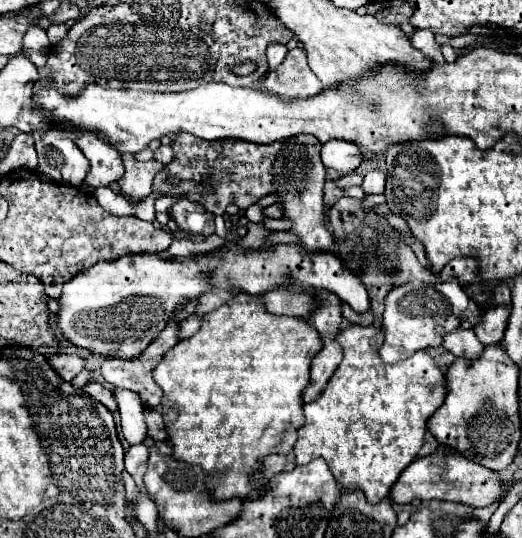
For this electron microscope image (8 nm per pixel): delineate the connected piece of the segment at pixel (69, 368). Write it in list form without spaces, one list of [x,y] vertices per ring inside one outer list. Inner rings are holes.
[[[48,355],[48,361],[52,363],[52,369],[64,379],[64,381],[72,381],[82,369],[84,369],[84,359],[80,359],[78,355]]]

